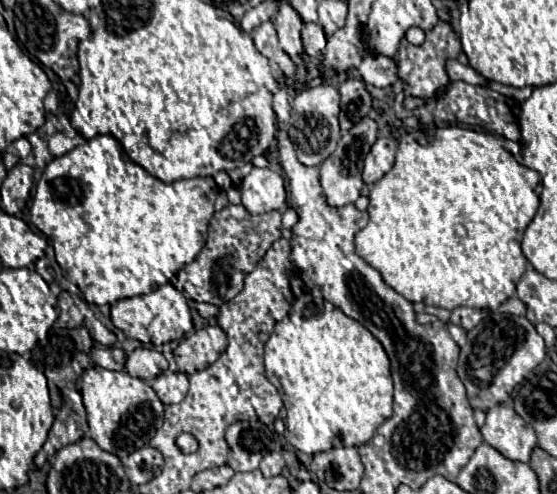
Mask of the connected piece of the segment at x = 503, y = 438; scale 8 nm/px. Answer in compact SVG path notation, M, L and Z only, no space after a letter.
M495 405L487 411L481 435L485 443L495 447L511 461L529 463L529 455L537 445L533 427L525 423L509 405Z

